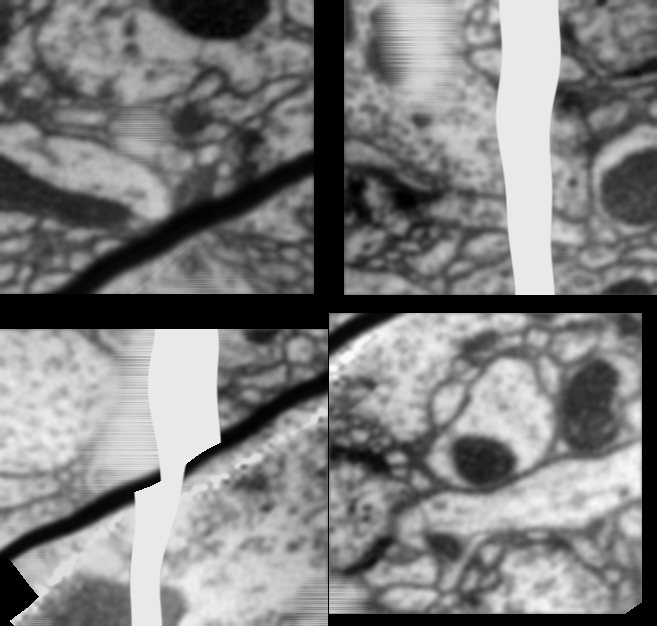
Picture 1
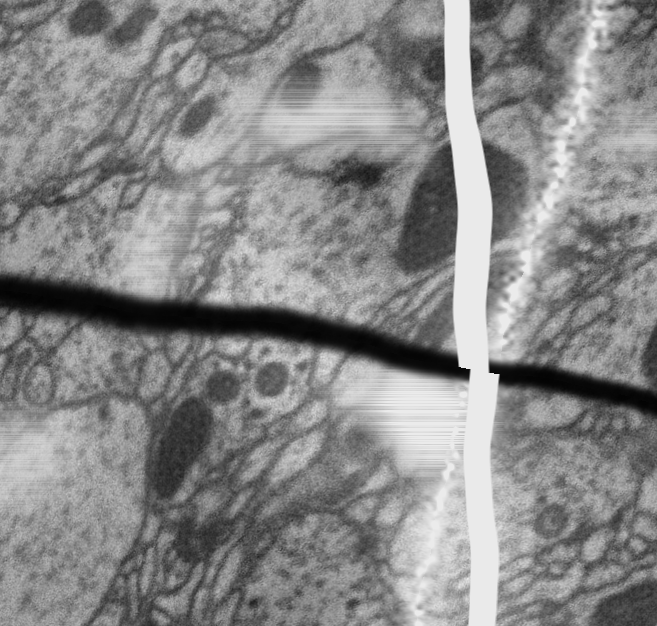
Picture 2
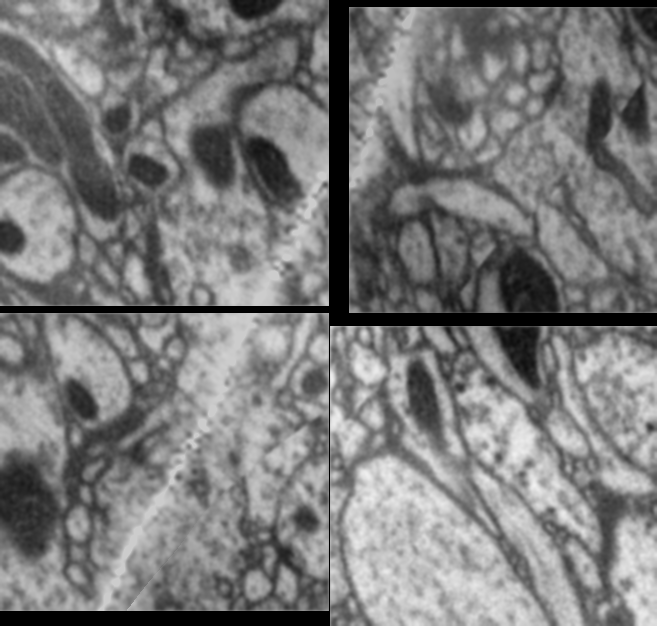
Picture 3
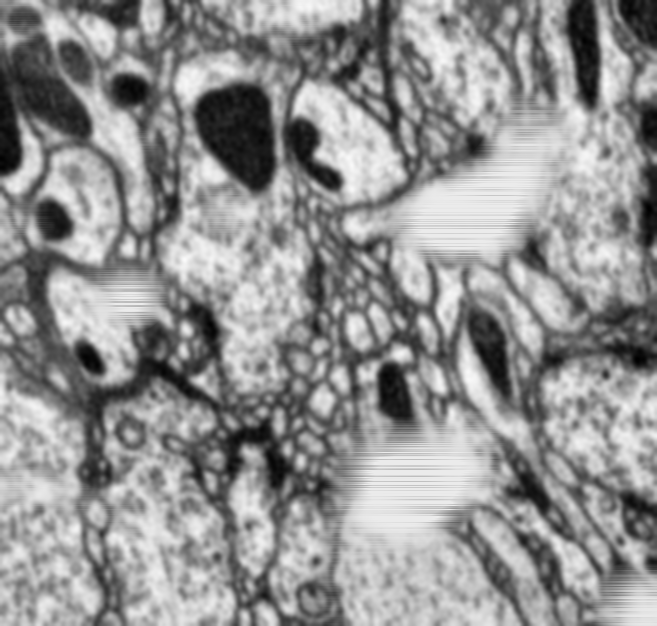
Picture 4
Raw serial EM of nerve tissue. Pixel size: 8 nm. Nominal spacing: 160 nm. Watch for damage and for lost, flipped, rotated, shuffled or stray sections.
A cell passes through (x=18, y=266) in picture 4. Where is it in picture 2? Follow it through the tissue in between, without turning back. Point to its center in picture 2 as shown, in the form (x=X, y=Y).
(x=219, y=43)

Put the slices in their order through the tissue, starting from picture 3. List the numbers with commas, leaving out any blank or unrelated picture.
3, 4, 2, 1

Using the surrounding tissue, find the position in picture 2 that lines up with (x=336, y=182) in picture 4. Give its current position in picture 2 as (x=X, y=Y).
(x=431, y=321)

